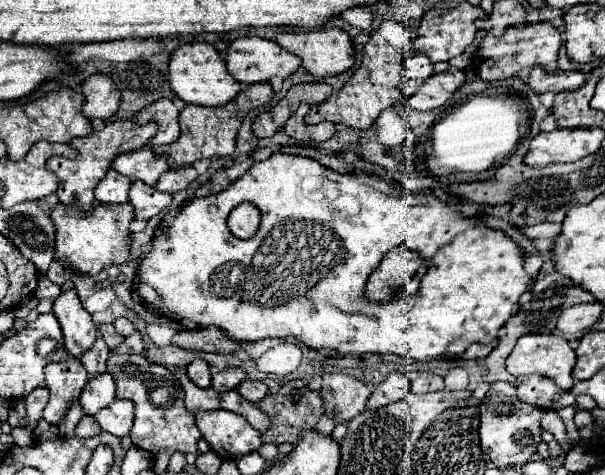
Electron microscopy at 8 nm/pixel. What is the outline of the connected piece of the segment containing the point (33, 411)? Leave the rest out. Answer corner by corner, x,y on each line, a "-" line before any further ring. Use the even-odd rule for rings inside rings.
42,387
42,389
36,389
34,393
30,393
30,397
24,399
26,401
26,425
24,427
28,431
32,431
38,425
38,421
42,419
42,411
46,407
48,397
50,397
50,393
46,393
46,387

